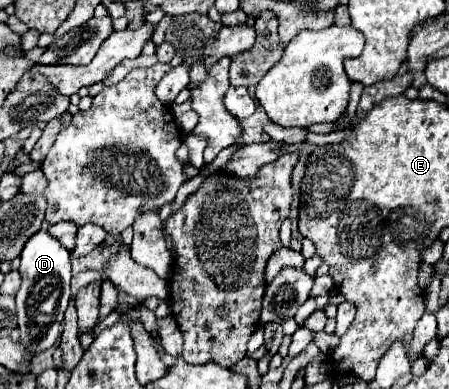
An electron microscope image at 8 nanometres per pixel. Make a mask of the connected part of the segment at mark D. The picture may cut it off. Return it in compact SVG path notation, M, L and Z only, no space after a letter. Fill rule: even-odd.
M39 230L39 234L33 234L27 240L21 252L19 272L23 276L21 290L17 292L17 318L19 318L19 332L21 332L19 342L25 346L29 356L37 356L53 348L61 334L63 314L71 298L69 252L63 246L59 246L59 242L55 242L55 238L51 238L49 232Z

